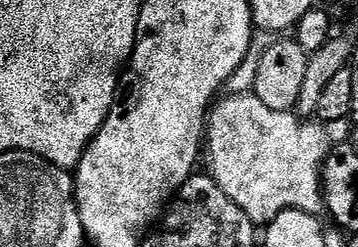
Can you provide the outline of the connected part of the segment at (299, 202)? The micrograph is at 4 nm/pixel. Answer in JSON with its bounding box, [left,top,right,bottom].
[205,94,333,225]

